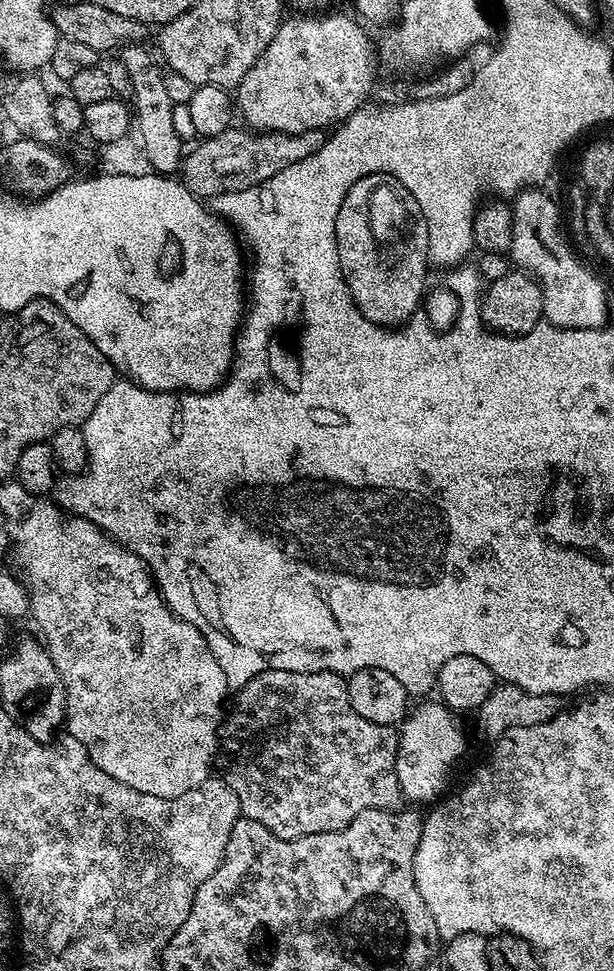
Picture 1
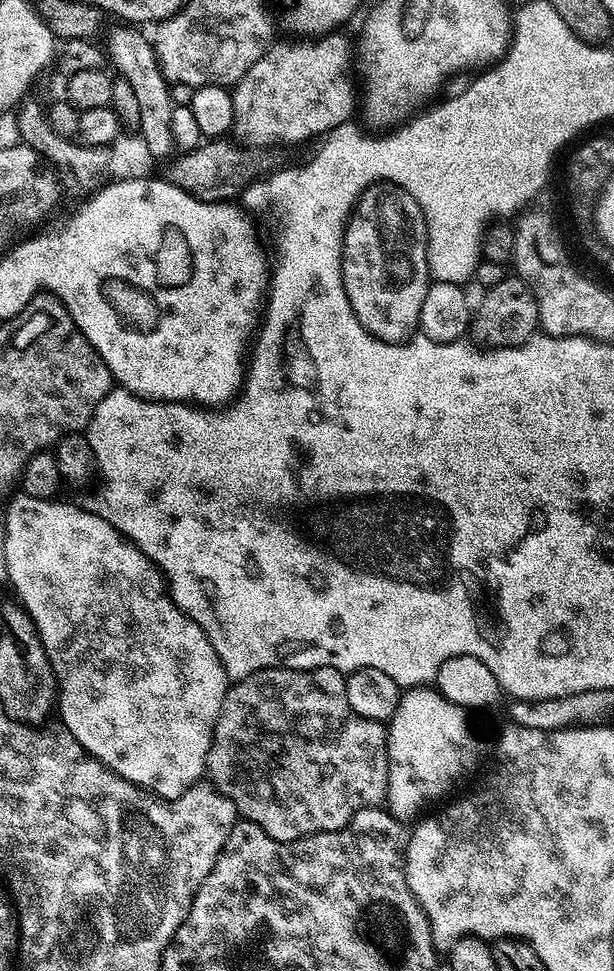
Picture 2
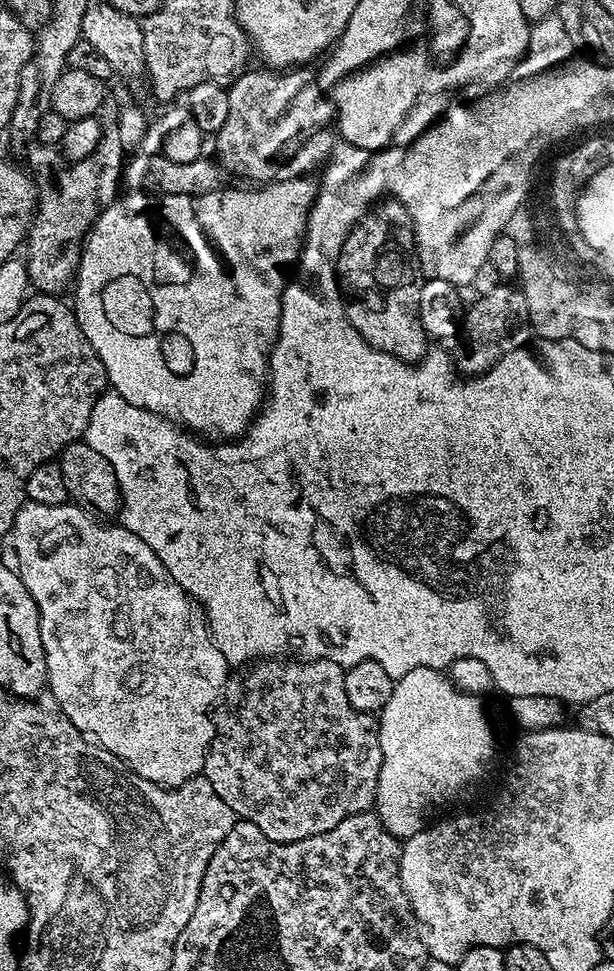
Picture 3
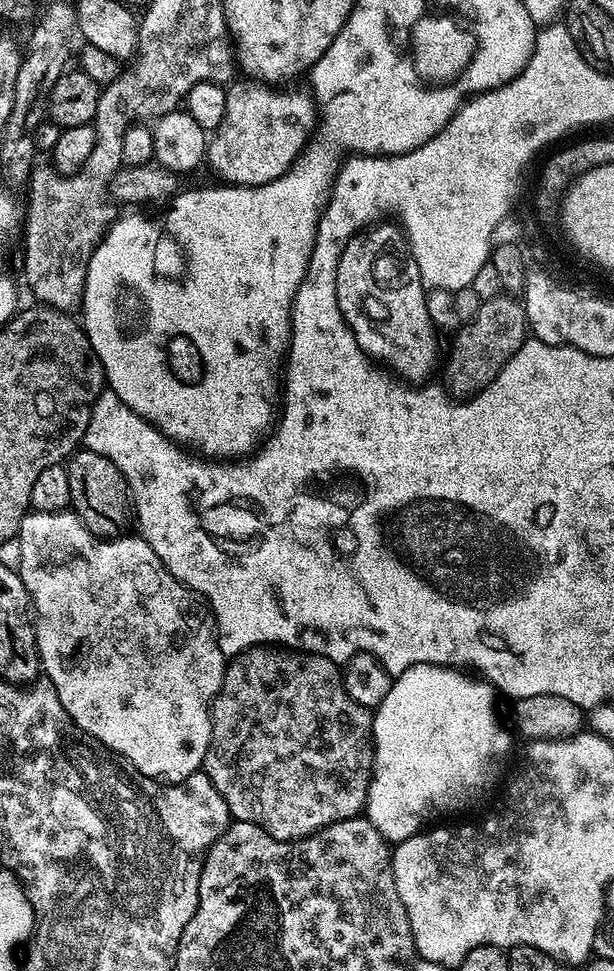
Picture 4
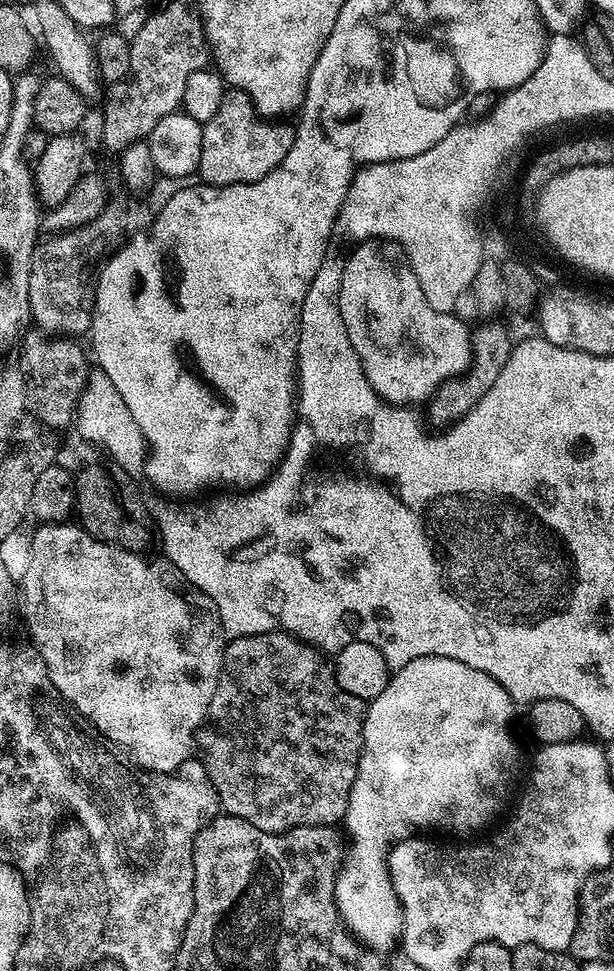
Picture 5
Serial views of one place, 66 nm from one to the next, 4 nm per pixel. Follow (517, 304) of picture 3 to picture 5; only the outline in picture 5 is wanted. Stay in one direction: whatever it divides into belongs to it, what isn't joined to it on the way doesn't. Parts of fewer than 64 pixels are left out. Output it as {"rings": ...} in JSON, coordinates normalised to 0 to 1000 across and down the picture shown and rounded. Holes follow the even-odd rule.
{"rings":[[[795,327],[790,334],[782,334],[767,339],[767,356],[769,368],[749,387],[736,387],[731,391],[723,391],[713,398],[713,402],[704,407],[702,412],[695,413],[694,421],[704,426],[710,433],[725,433],[725,438],[735,439],[749,433],[759,426],[765,426],[765,422],[772,422],[772,418],[779,418],[779,414],[785,414],[785,410],[792,406],[792,402],[798,402],[798,398],[805,398],[811,385],[818,385],[818,377],[824,377],[824,373],[831,369],[837,357],[837,349],[827,343],[827,338],[821,334],[813,334],[808,327]]]}

